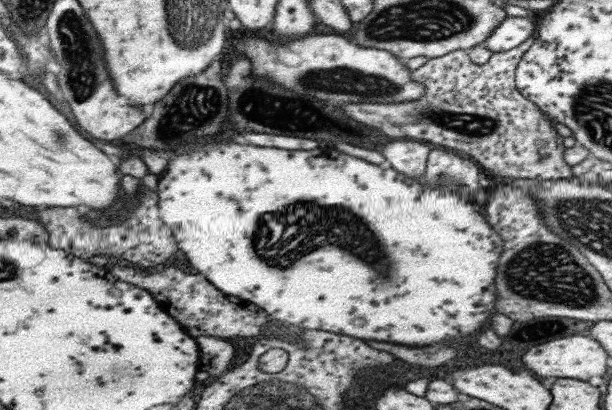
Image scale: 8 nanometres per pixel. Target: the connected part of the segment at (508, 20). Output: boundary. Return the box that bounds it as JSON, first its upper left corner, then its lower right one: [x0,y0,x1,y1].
[483,16,534,53]

